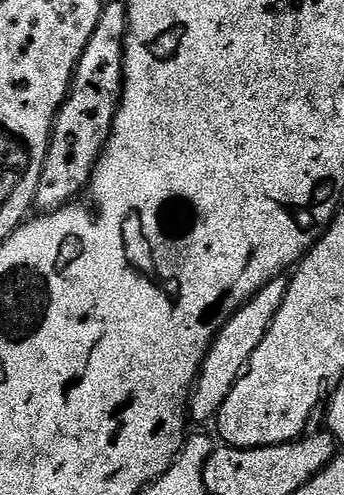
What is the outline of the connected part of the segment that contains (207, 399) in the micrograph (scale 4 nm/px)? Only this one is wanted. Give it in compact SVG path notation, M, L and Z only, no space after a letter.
M276 276L263 290L259 290L252 298L234 312L230 320L221 328L221 333L213 339L209 353L201 363L201 373L197 375L197 382L191 393L191 416L197 420L212 421L223 406L227 394L235 386L235 382L245 371L249 360L255 354L259 342L267 334L275 314L279 314L279 306L283 306L283 298L287 294L288 279L285 276Z

